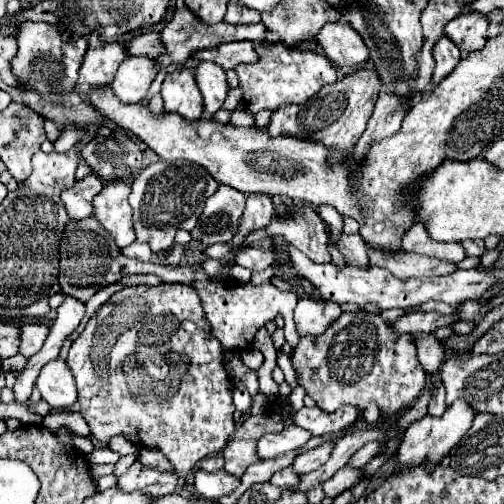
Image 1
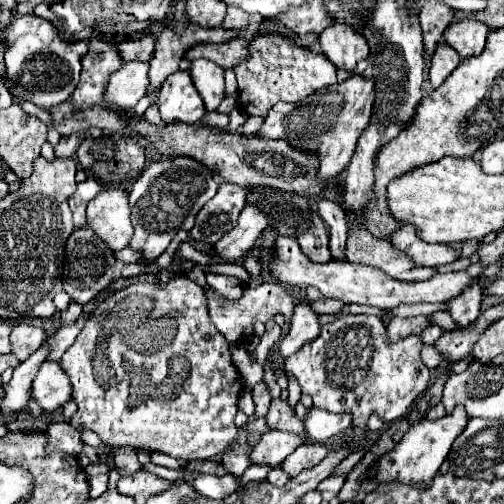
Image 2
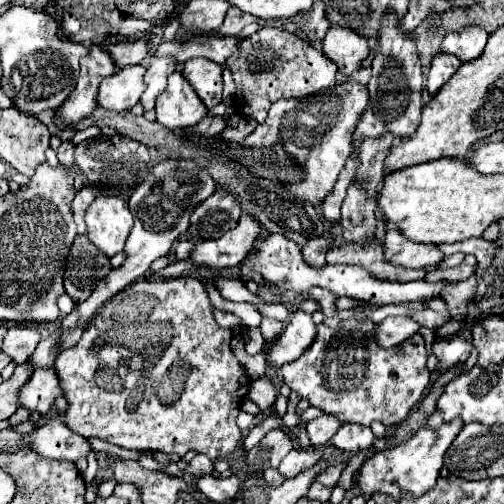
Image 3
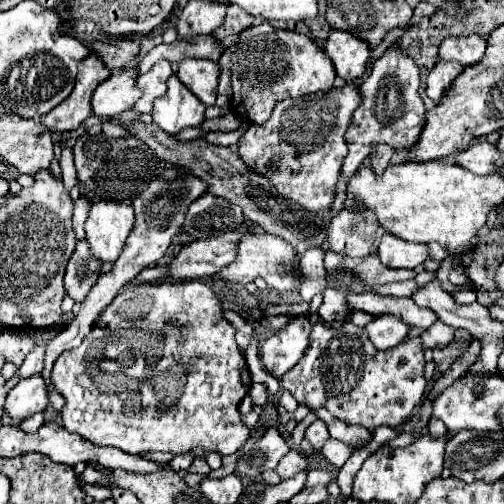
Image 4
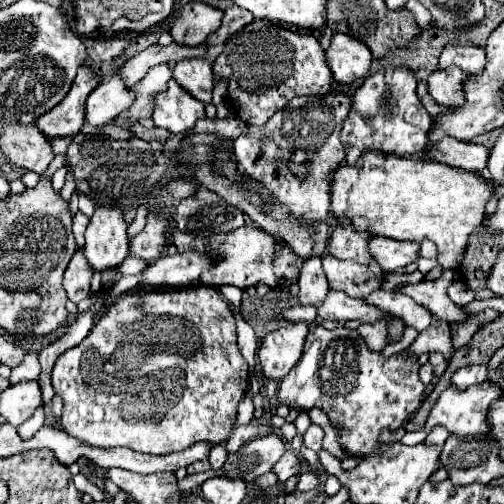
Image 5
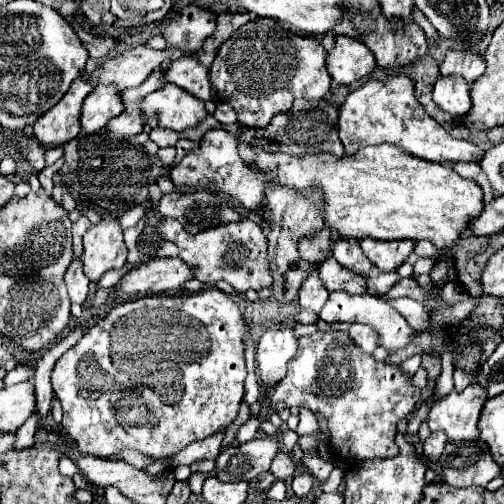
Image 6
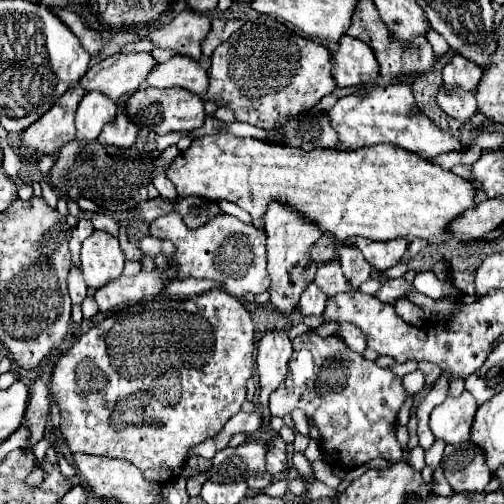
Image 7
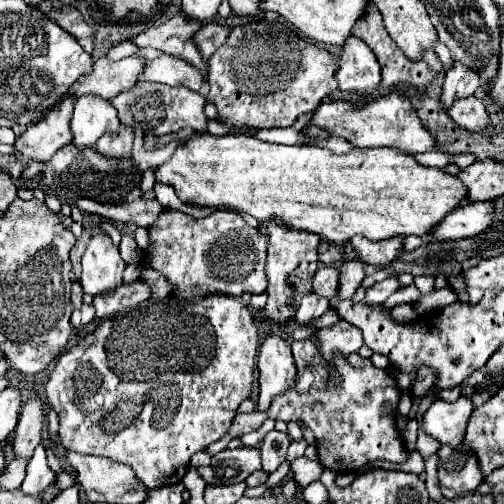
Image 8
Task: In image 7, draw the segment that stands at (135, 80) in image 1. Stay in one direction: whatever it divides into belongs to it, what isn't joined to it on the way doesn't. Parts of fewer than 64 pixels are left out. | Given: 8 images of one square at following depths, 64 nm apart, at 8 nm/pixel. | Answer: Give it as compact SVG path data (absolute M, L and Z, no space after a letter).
M86 92L76 110L76 138L94 142L106 124L114 124L116 102L100 92Z

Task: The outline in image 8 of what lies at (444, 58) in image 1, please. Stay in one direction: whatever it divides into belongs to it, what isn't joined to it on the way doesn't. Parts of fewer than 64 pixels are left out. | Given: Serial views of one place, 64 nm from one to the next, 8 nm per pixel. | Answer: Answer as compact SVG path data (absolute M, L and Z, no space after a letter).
M474 96L460 100L460 104L452 104L452 112L448 112L448 116L468 132L484 134L488 128L488 110Z

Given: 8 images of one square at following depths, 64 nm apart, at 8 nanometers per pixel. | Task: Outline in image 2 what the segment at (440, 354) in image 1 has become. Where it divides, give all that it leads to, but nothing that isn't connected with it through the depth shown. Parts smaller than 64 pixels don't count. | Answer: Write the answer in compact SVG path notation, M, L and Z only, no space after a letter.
M424 346L422 358L424 358L424 364L426 364L426 367L430 370L438 368L438 366L440 366L440 362L442 362L442 358L440 358L440 354L436 352L436 348L434 348L434 346Z

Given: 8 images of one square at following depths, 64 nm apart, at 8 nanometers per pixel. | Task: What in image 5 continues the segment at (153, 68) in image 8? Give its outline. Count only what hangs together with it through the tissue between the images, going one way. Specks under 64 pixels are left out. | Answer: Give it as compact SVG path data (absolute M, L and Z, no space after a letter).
M190 58L176 62L174 80L200 102L208 104L212 100L214 76L212 76L212 66L206 60Z

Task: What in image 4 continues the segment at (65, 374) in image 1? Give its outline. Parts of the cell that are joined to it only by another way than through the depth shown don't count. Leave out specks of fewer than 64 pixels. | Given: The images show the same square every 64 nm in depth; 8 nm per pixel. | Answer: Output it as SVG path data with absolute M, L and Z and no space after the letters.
M40 374L20 380L6 396L4 412L14 420L24 420L36 412L42 412L48 406L48 390Z

